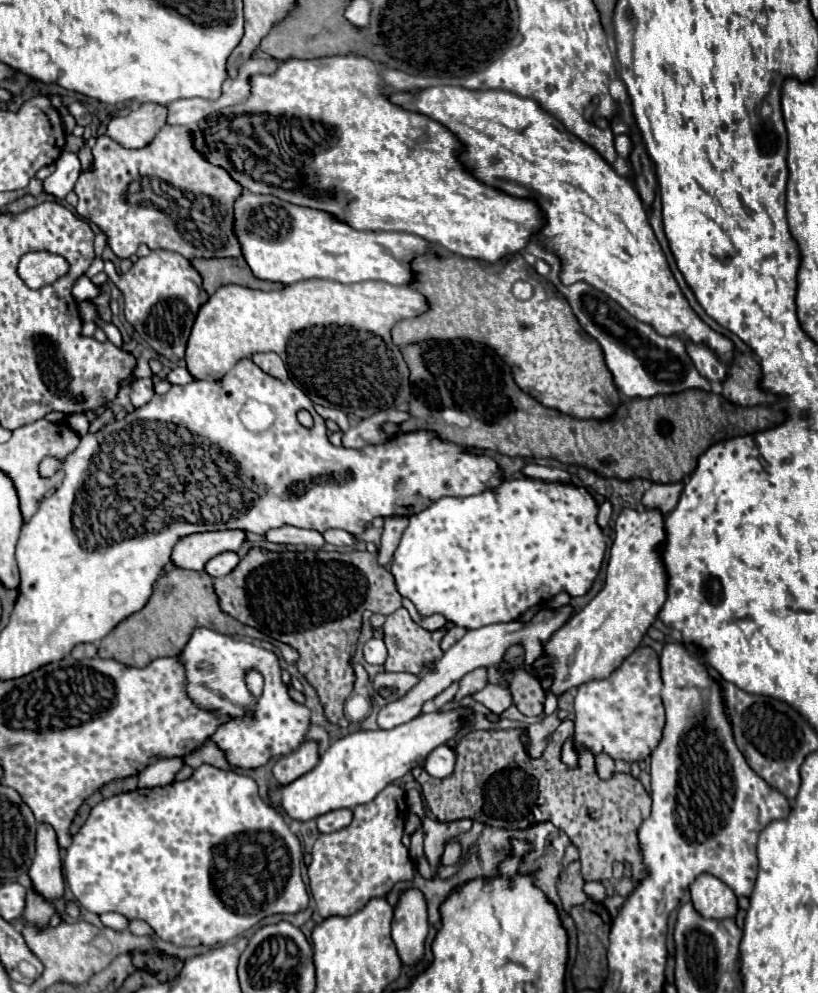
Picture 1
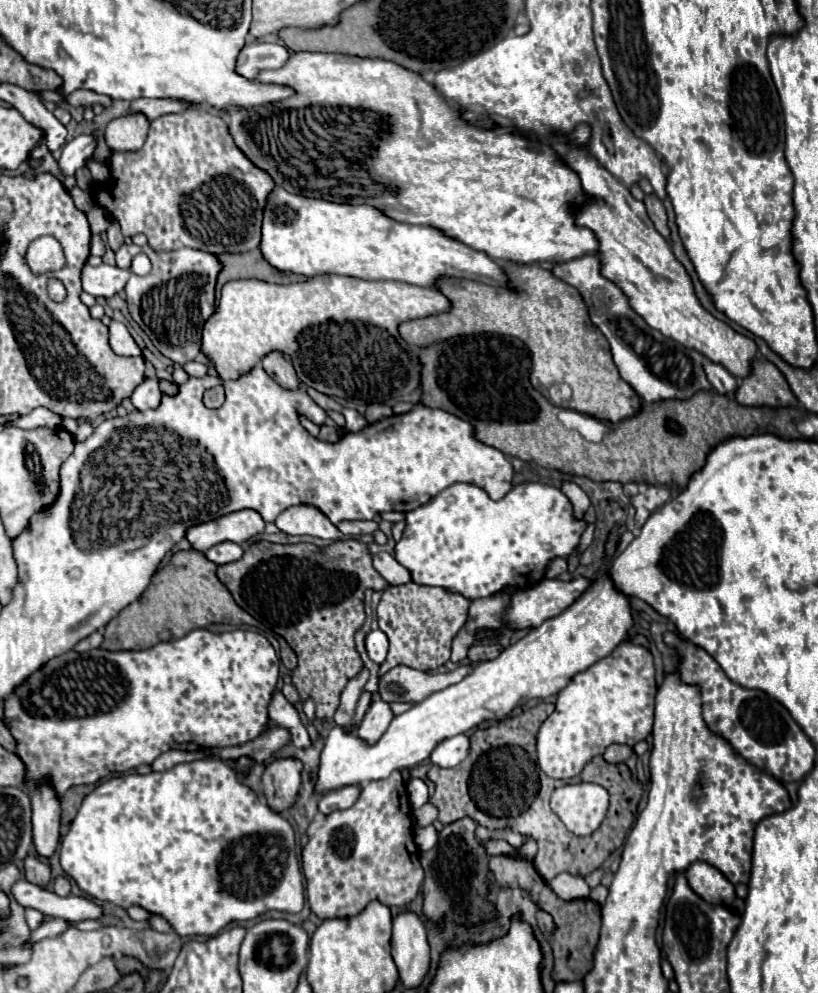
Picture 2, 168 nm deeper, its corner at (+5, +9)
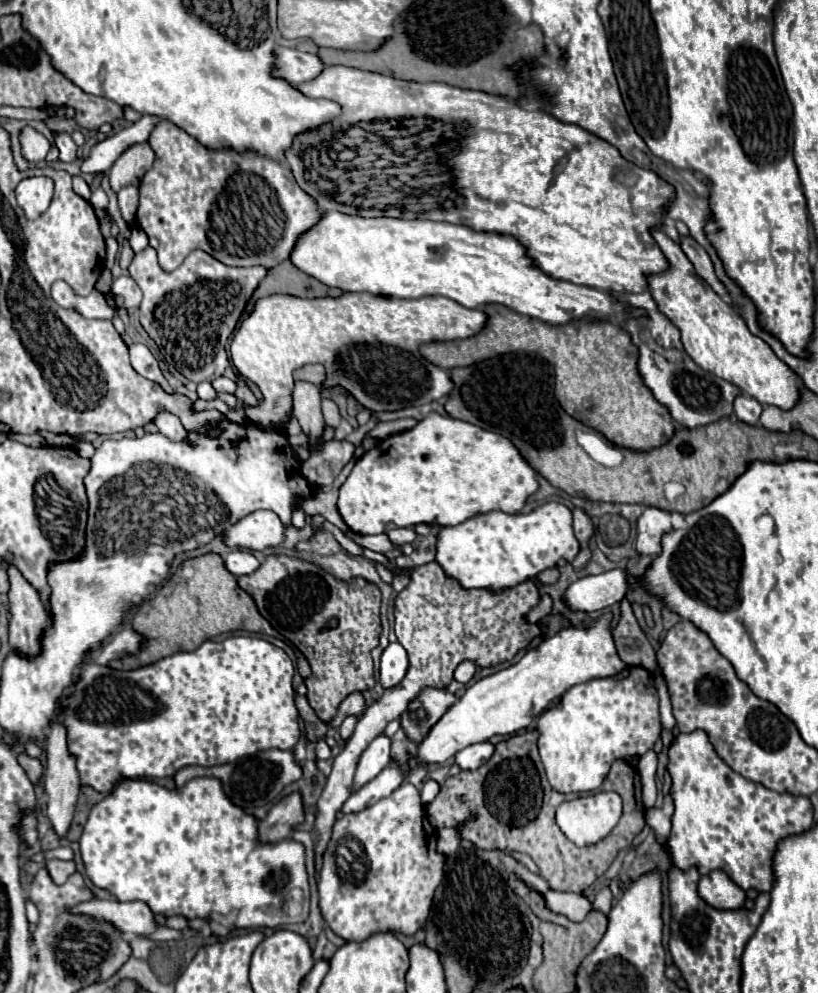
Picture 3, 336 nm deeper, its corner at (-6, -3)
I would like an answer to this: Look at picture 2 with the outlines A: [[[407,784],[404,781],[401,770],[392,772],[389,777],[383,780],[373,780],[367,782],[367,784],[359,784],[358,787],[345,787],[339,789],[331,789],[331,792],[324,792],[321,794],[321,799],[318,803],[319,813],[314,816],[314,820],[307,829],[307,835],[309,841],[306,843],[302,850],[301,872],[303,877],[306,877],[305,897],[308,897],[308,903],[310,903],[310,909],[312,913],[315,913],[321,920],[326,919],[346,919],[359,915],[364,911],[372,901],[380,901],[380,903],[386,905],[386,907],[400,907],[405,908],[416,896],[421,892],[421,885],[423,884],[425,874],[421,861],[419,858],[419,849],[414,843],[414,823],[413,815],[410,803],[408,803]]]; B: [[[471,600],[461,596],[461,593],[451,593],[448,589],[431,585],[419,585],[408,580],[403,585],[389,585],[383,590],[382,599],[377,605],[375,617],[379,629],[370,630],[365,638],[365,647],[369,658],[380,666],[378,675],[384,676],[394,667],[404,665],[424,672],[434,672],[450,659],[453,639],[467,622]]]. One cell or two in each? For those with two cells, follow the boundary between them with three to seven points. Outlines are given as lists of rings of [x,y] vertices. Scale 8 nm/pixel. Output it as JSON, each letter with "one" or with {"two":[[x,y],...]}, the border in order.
{"A":{"two":[[363,784],[360,794],[350,806],[337,808],[327,814],[319,812]]},"B":{"two":[[379,629],[388,639],[386,656],[379,665]]}}

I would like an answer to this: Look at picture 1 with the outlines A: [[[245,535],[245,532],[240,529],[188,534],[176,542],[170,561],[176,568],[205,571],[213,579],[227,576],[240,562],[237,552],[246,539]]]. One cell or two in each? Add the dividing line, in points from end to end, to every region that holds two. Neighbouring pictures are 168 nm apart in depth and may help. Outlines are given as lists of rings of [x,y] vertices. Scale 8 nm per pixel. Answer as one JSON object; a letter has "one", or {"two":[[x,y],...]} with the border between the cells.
{"A":{"two":[[236,553],[231,550],[218,553],[203,566],[204,570]]}}

